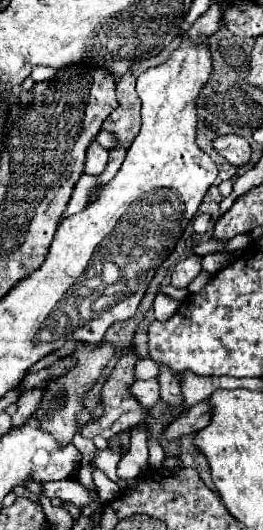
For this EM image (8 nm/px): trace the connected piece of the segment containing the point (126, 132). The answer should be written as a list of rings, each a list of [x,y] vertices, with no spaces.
[[[178,36],[172,46],[164,48],[158,56],[154,58],[148,58],[148,60],[142,60],[142,62],[136,62],[128,74],[124,74],[120,80],[118,80],[118,88],[116,88],[116,94],[118,94],[118,102],[120,106],[116,108],[116,112],[112,112],[104,124],[102,124],[102,130],[108,130],[112,134],[116,134],[118,142],[122,148],[128,148],[132,144],[132,138],[136,138],[138,130],[140,130],[140,124],[142,124],[142,118],[140,114],[141,100],[136,94],[136,78],[148,70],[150,66],[158,66],[162,62],[168,60],[168,56],[172,54],[172,50],[182,42],[182,36]]]

